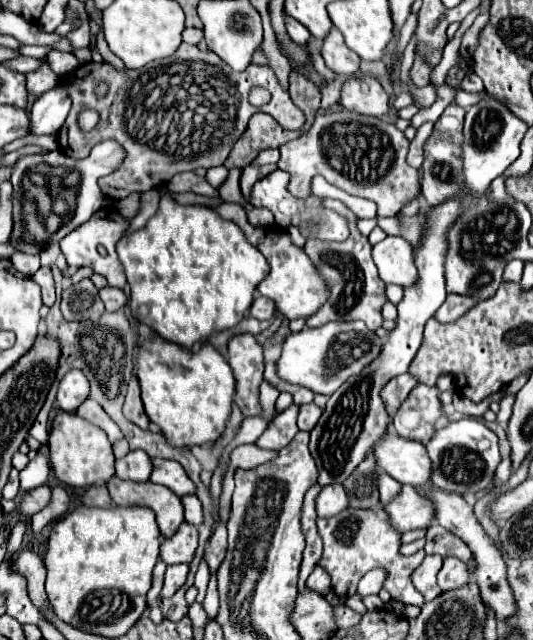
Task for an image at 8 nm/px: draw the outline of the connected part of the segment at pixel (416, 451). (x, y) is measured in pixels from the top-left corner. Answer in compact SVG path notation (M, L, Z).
M383 436L373 446L373 454L377 458L377 466L399 484L421 488L431 482L431 458L427 458L427 450L421 442Z

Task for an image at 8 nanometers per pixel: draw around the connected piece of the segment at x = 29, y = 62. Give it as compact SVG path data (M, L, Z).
M17 56L15 62L13 60L11 62L5 62L7 68L17 70L17 72L25 72L25 74L39 70L41 64L43 64L43 60L39 60L39 58L27 58L27 56Z

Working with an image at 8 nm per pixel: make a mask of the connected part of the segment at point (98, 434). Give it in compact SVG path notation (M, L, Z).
M59 412L55 416L49 434L49 450L51 450L51 464L55 476L59 482L67 486L87 488L95 484L105 484L115 474L115 466L113 466L115 458L107 434L75 414Z

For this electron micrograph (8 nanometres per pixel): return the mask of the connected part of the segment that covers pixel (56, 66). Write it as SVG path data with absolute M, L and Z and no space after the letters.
M49 52L45 62L49 64L49 68L59 76L63 78L63 74L69 74L71 70L75 70L75 66L79 66L79 60L71 54L71 52Z

